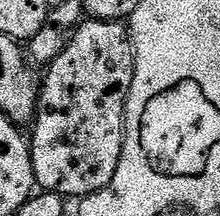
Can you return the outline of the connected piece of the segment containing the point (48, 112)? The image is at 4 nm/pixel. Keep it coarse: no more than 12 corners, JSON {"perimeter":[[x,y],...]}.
{"perimeter":[[84,19],[41,80],[35,182],[82,198],[121,162],[128,25]]}

